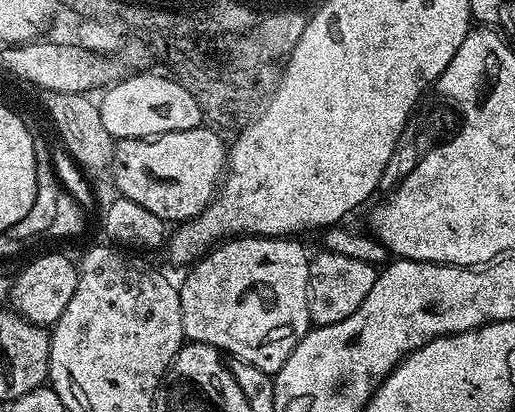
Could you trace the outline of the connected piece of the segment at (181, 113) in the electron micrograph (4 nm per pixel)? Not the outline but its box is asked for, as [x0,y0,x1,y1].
[100,73,203,140]

